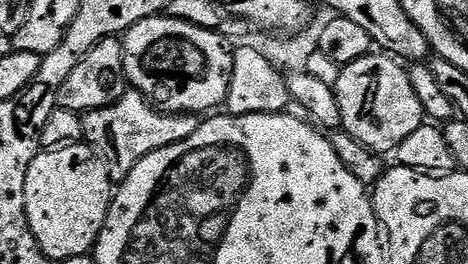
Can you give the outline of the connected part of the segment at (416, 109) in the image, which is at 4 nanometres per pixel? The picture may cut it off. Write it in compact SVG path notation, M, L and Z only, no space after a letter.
M371 54L356 62L345 65L339 71L338 81L334 83L334 93L340 102L341 131L347 132L356 142L368 146L379 154L393 153L394 149L413 134L424 123L424 113L420 106L420 98L416 98L416 90L412 90L410 73L395 57L389 54Z

